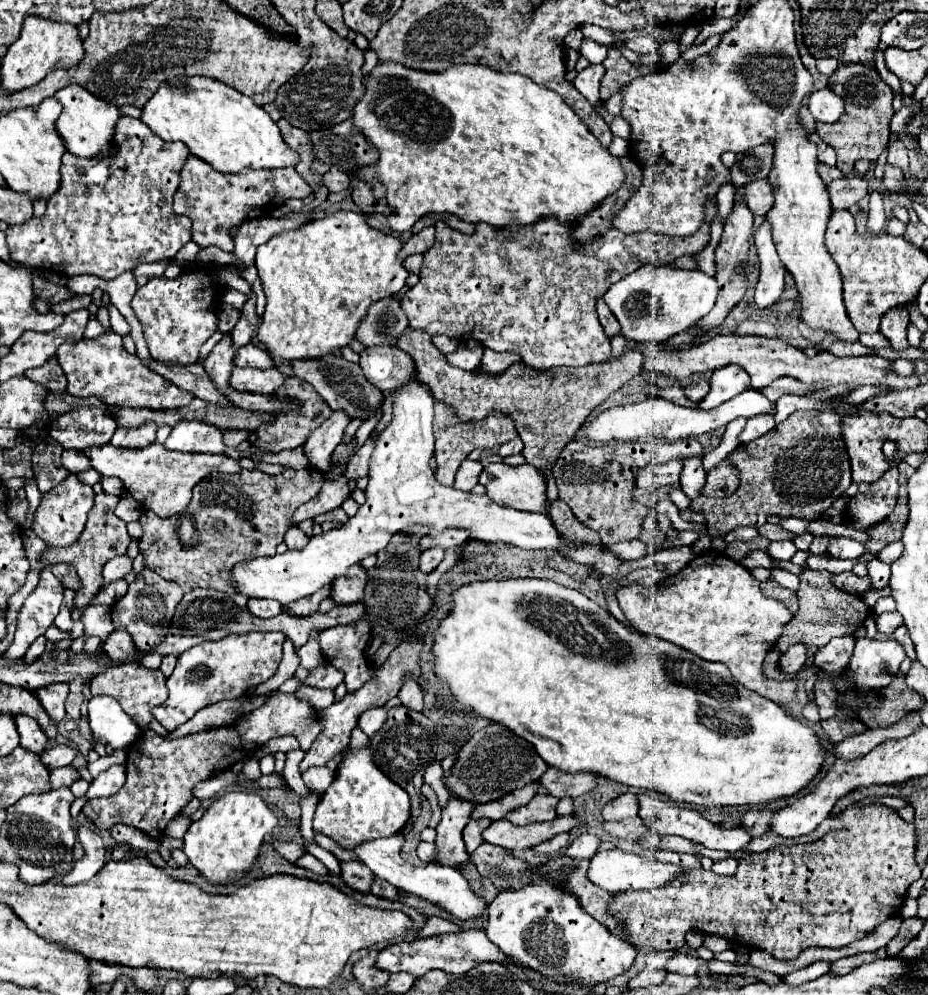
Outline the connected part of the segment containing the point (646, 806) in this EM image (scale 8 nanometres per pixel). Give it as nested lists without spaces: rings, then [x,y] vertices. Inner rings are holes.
[[[639,793],[637,795],[639,805],[641,805],[641,819],[645,821],[647,827],[651,827],[653,831],[661,833],[661,835],[681,835],[693,843],[699,843],[707,849],[721,849],[721,851],[739,851],[743,849],[743,845],[747,845],[751,841],[751,835],[747,831],[743,831],[743,827],[737,827],[733,831],[721,831],[715,823],[711,823],[701,811],[697,809],[687,809],[687,807],[679,807],[679,805],[671,805],[669,801],[663,801],[655,795],[649,793]]]

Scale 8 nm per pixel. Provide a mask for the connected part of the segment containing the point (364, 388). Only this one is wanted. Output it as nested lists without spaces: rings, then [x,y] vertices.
[[[337,353],[323,355],[321,359],[297,359],[297,363],[291,363],[291,369],[293,369],[293,375],[311,383],[333,411],[343,409],[351,417],[371,417],[377,411],[379,403],[383,401],[383,391],[379,391],[377,387],[373,387],[373,383],[365,379],[361,367],[357,363],[345,361]]]

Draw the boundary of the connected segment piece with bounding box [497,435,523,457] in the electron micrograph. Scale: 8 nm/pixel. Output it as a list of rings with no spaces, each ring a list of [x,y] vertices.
[[[517,435],[517,439],[511,439],[509,443],[505,443],[503,447],[499,447],[499,455],[501,457],[507,457],[507,455],[517,455],[517,453],[521,453],[523,451],[523,443],[521,443],[521,437]]]

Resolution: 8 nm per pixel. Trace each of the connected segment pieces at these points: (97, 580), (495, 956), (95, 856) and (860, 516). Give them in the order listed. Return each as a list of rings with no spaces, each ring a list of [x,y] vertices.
[[[109,493],[95,495],[95,505],[93,505],[93,509],[89,511],[87,525],[85,525],[81,537],[77,539],[77,543],[71,545],[71,547],[65,547],[65,549],[53,549],[53,547],[47,547],[45,553],[43,553],[43,557],[41,557],[41,567],[49,565],[49,563],[53,563],[53,565],[55,565],[55,563],[71,563],[71,565],[77,567],[77,573],[81,575],[81,583],[83,583],[81,589],[77,591],[77,599],[75,599],[75,605],[77,605],[77,607],[89,605],[89,601],[95,597],[95,593],[97,593],[99,587],[103,585],[103,579],[101,579],[101,569],[103,569],[103,565],[105,565],[109,559],[113,559],[113,557],[117,557],[117,555],[123,555],[123,553],[128,550],[129,535],[121,535],[121,529],[126,530],[126,528],[121,528],[121,519],[113,513],[115,507],[117,507],[117,503],[119,503],[119,497],[117,497],[117,495],[109,495]]]
[[[459,931],[459,933],[447,933],[447,935],[435,935],[435,937],[427,937],[427,939],[413,939],[413,941],[401,941],[395,945],[385,947],[379,957],[377,957],[377,967],[389,973],[399,973],[399,971],[407,971],[413,977],[423,977],[427,971],[431,969],[441,969],[445,973],[455,973],[461,975],[463,971],[469,971],[471,967],[485,963],[485,961],[497,961],[503,963],[507,967],[515,967],[513,959],[509,959],[495,943],[491,943],[485,935],[485,931]]]
[[[81,825],[79,827],[79,841],[81,841],[81,847],[83,847],[85,855],[81,859],[77,859],[69,871],[65,871],[61,875],[55,875],[53,877],[55,881],[75,885],[79,881],[87,881],[89,877],[93,877],[105,865],[107,849],[105,849],[103,837],[97,829]]]
[[[893,465],[877,483],[873,483],[873,489],[869,489],[867,493],[857,493],[851,499],[847,515],[855,529],[871,527],[873,523],[883,521],[895,509],[897,491],[899,491],[897,477],[899,471],[897,465]]]

